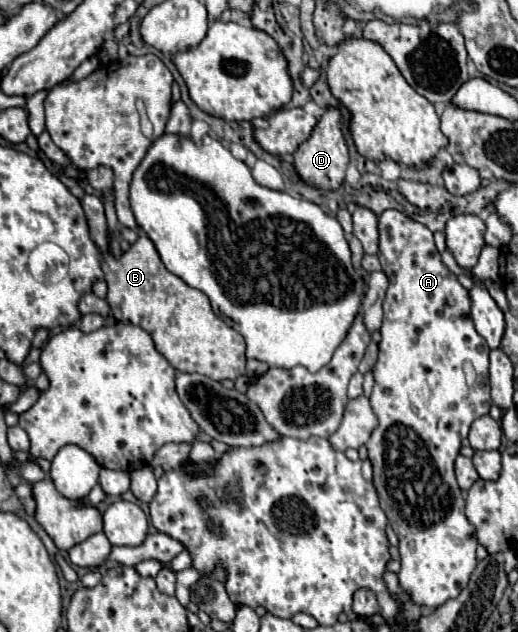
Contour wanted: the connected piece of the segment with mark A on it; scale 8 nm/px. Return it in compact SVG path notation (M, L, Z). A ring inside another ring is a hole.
M385 210L379 216L379 260L381 266L389 278L389 288L387 288L387 296L383 300L383 324L381 324L381 342L379 342L379 358L377 364L373 368L373 376L375 376L375 386L373 386L373 394L371 394L371 406L373 412L379 420L377 428L371 432L369 442L367 442L367 450L369 450L369 460L373 464L373 486L379 494L379 504L383 508L383 512L389 518L389 524L393 526L393 530L399 534L399 552L401 552L401 572L399 572L399 582L405 588L407 594L411 594L413 602L421 604L421 606L429 606L429 608L439 608L441 604L445 604L449 598L455 598L467 584L469 578L477 566L477 536L475 536L475 526L467 520L465 516L465 498L461 494L461 488L457 486L455 480L455 458L459 456L459 450L462 447L462 435L468 435L471 424L475 418L489 414L491 408L491 386L489 386L489 346L487 342L483 342L483 338L477 334L473 318L471 318L471 296L469 290L465 290L461 286L461 282L457 280L457 276L441 262L441 254L435 248L433 242L433 232L427 230L425 226L419 226L419 222L411 222L411 218L407 218L405 214L399 214L397 210ZM469 360L477 372L477 378L473 384L467 382L465 374L463 374L463 362Z

